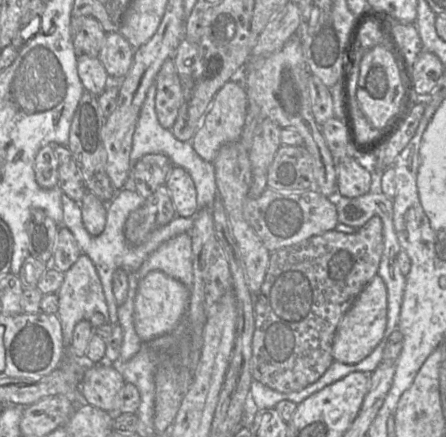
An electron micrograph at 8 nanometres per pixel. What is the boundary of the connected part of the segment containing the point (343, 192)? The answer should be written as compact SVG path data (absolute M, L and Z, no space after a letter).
M336 158L336 170L339 196L354 198L370 192L371 174L356 158Z

